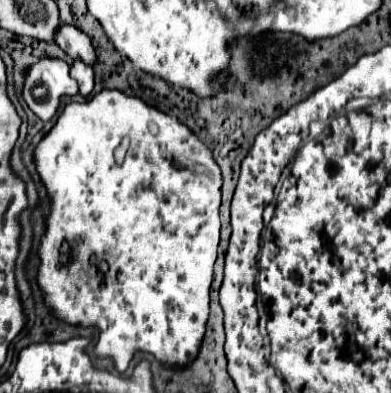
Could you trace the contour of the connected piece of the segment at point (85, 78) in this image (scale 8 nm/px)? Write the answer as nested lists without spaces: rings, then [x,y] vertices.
[[[73,62],[73,66],[71,66],[71,76],[79,82],[79,94],[87,98],[87,96],[93,92],[93,86],[95,86],[93,68],[91,68],[91,66],[85,66],[83,62]]]

